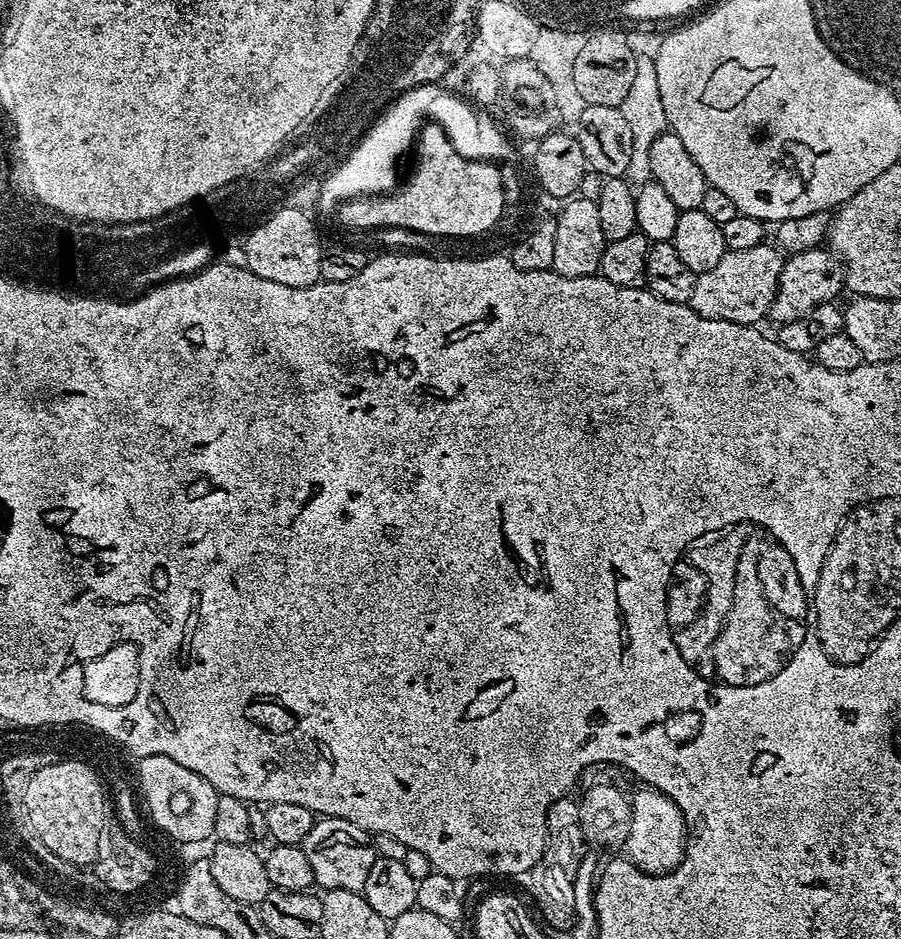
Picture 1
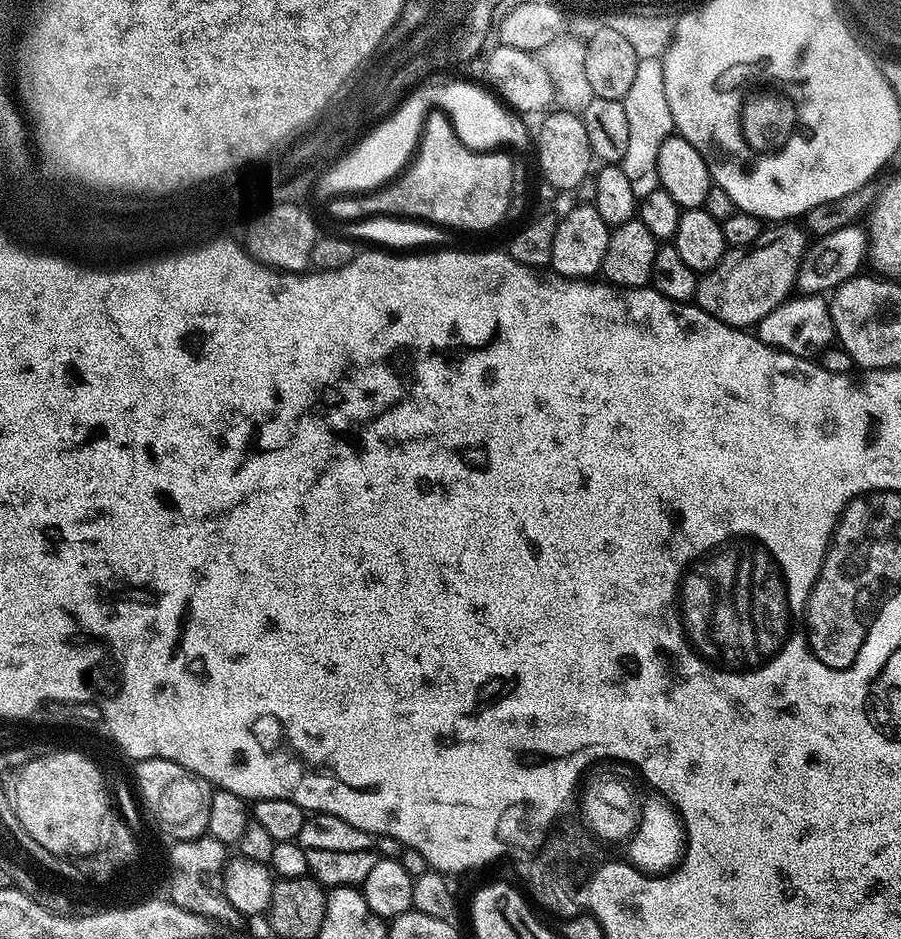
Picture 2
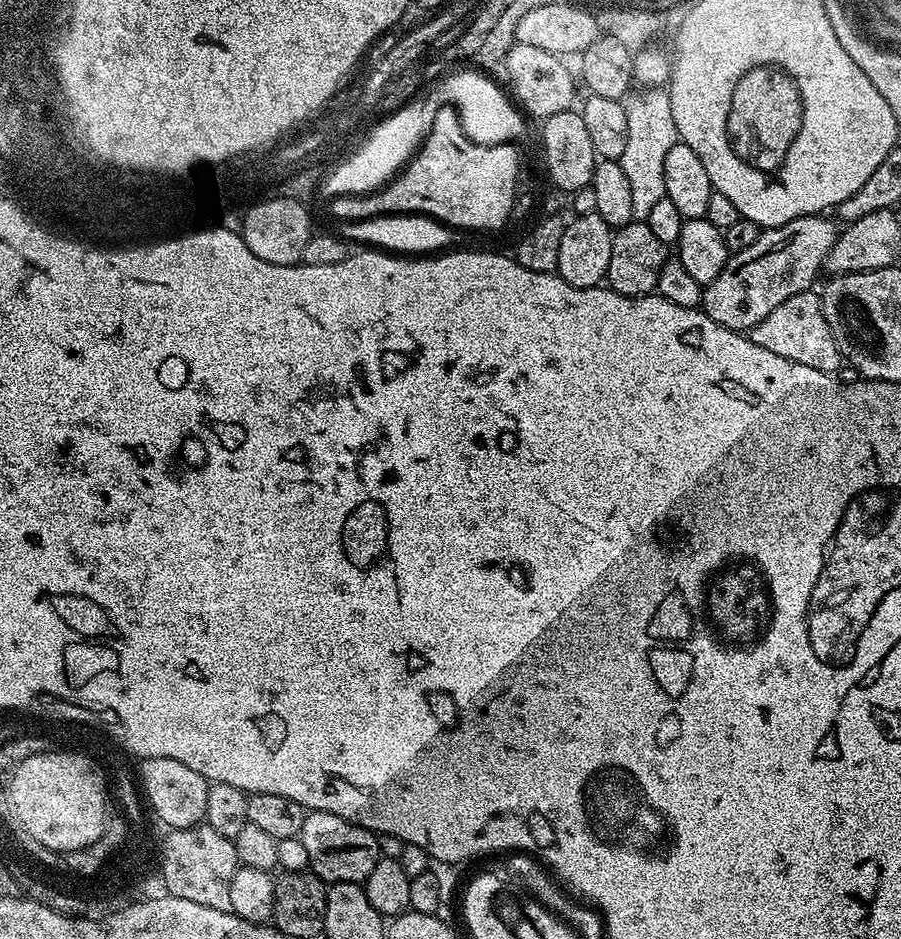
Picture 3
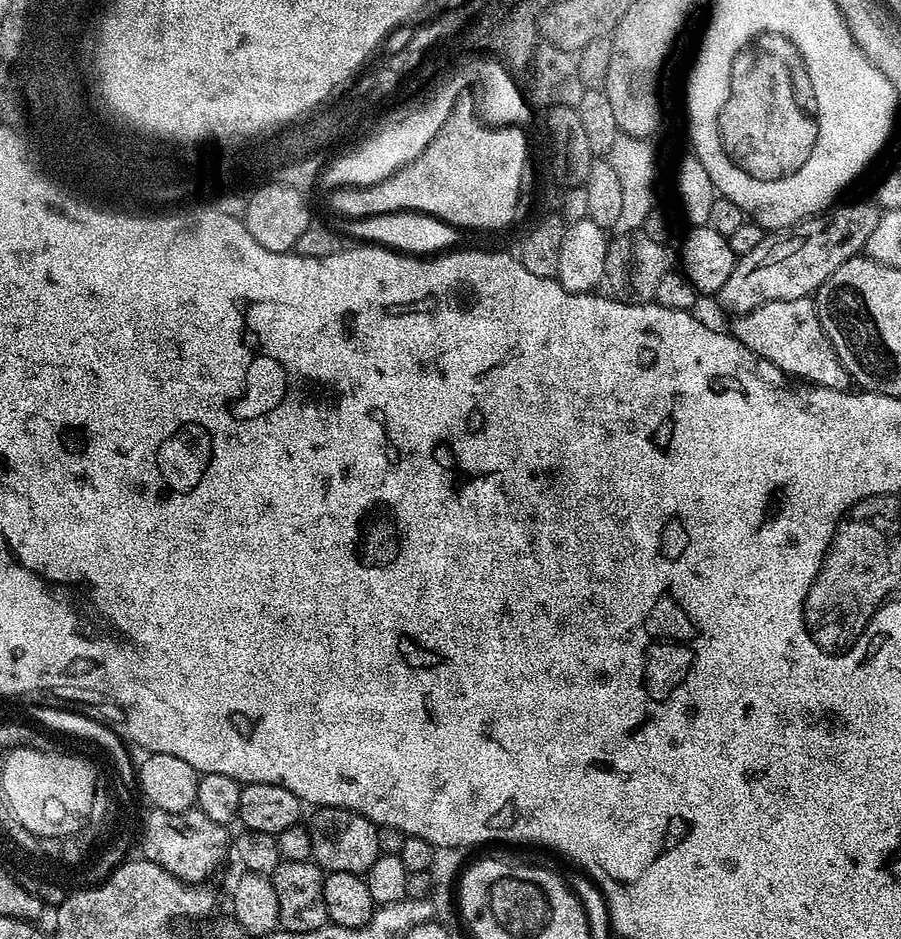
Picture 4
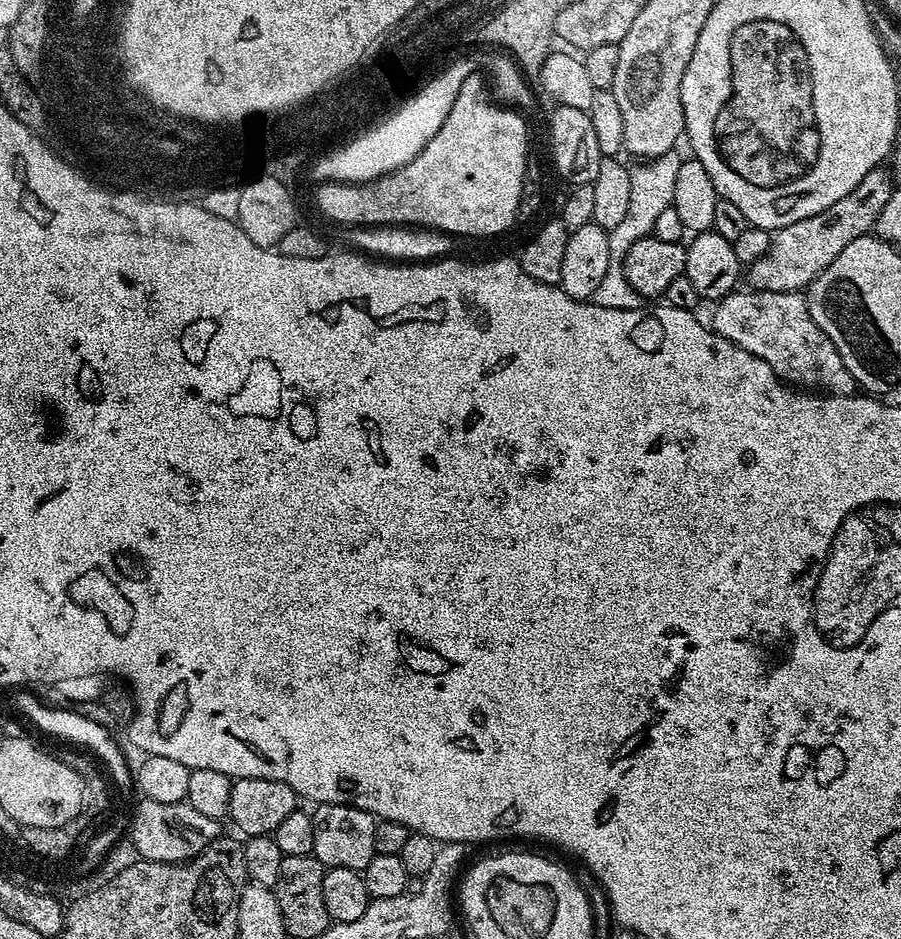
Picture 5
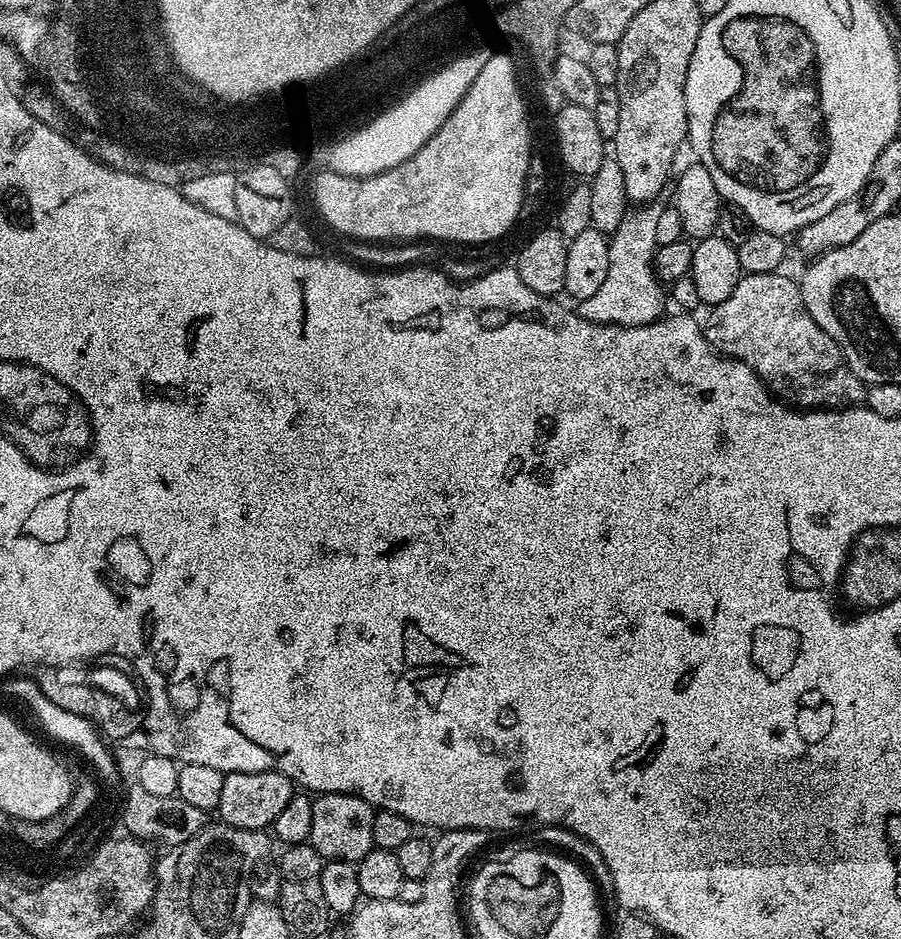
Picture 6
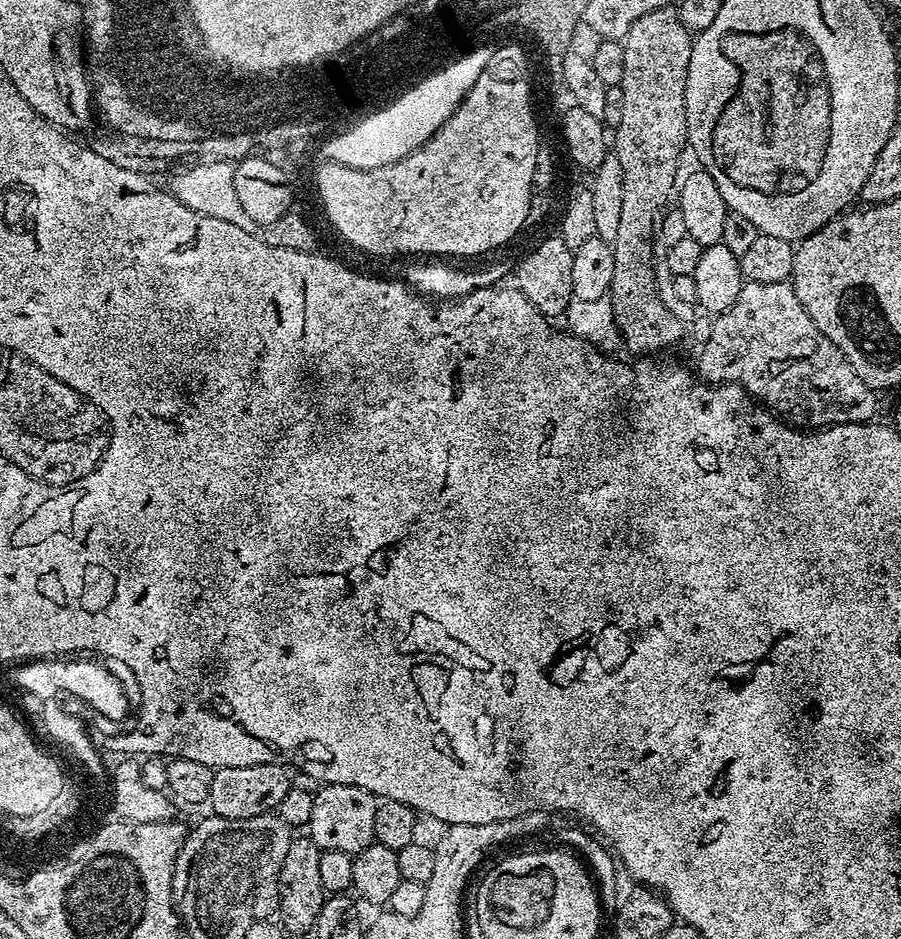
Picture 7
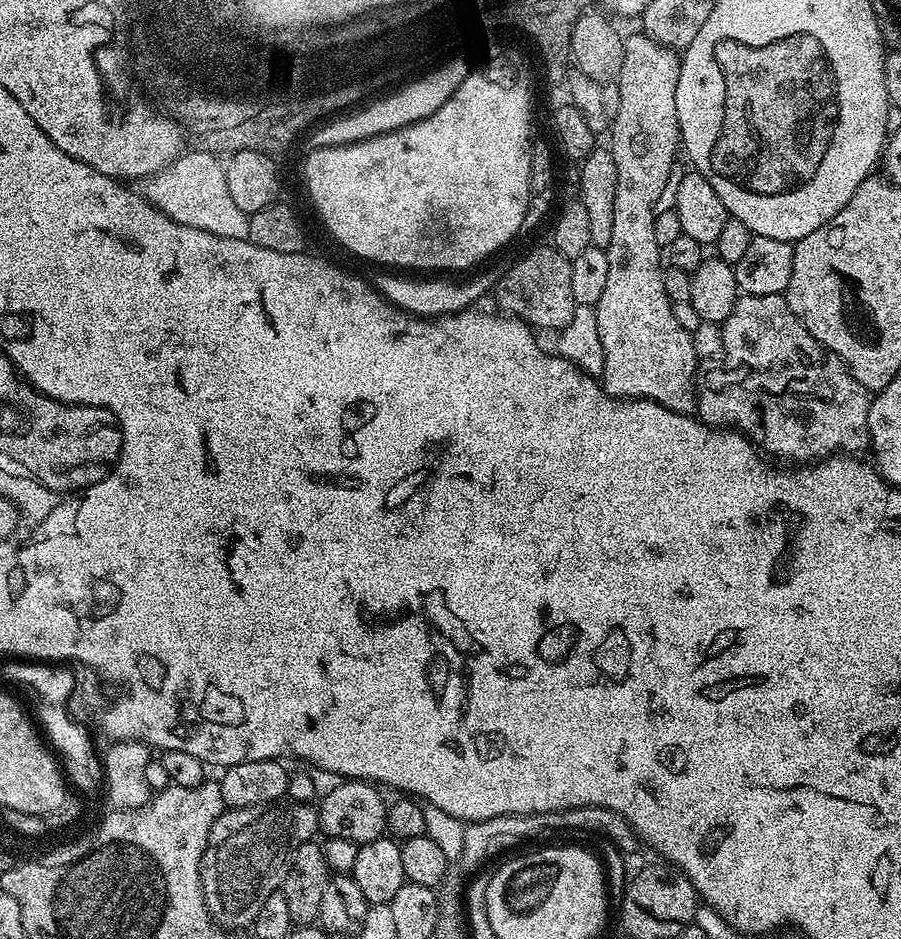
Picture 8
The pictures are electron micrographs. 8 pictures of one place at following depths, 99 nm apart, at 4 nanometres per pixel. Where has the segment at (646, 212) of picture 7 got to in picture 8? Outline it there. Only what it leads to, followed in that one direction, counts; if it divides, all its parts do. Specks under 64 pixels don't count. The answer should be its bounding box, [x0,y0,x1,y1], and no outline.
[594,36,698,414]

